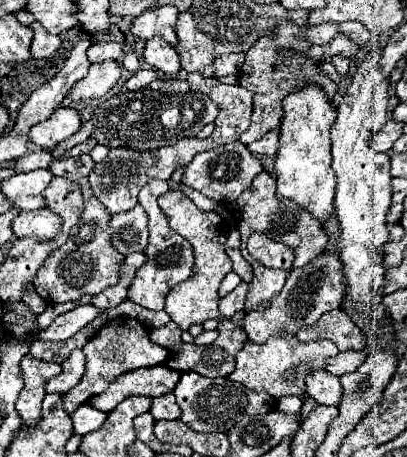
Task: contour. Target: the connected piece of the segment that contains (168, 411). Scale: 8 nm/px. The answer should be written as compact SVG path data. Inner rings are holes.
M167 393L161 397L155 397L151 403L151 415L161 421L161 419L179 419L181 417L181 409L175 403L175 395Z

